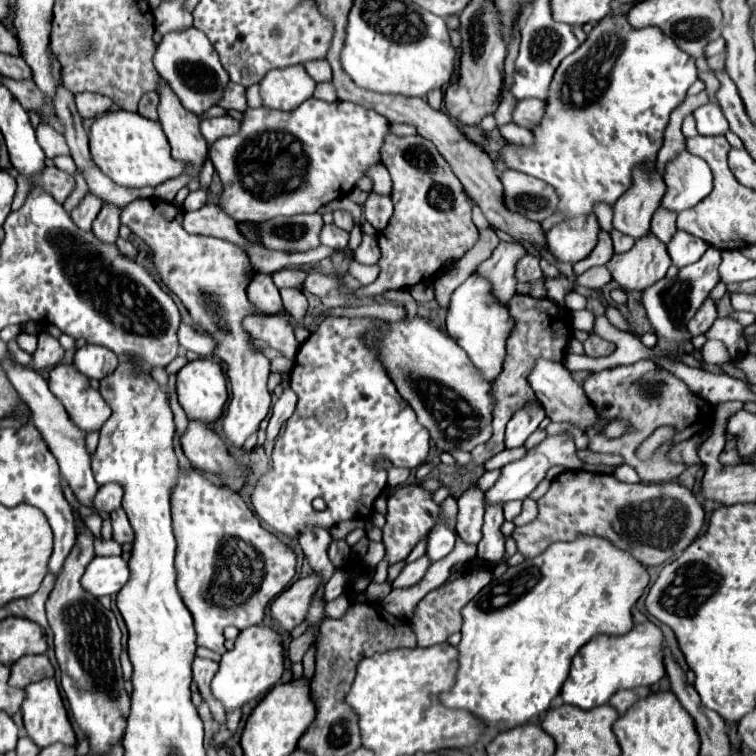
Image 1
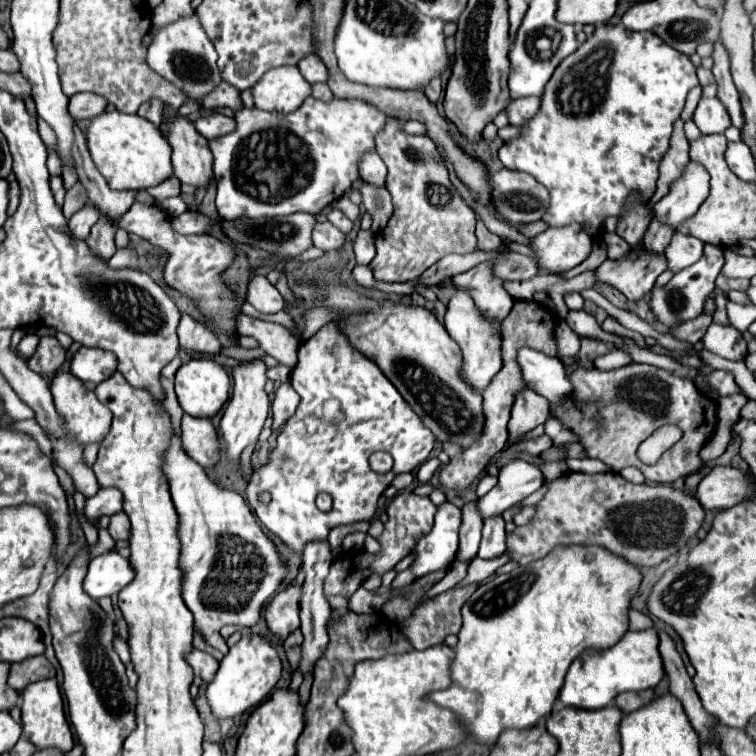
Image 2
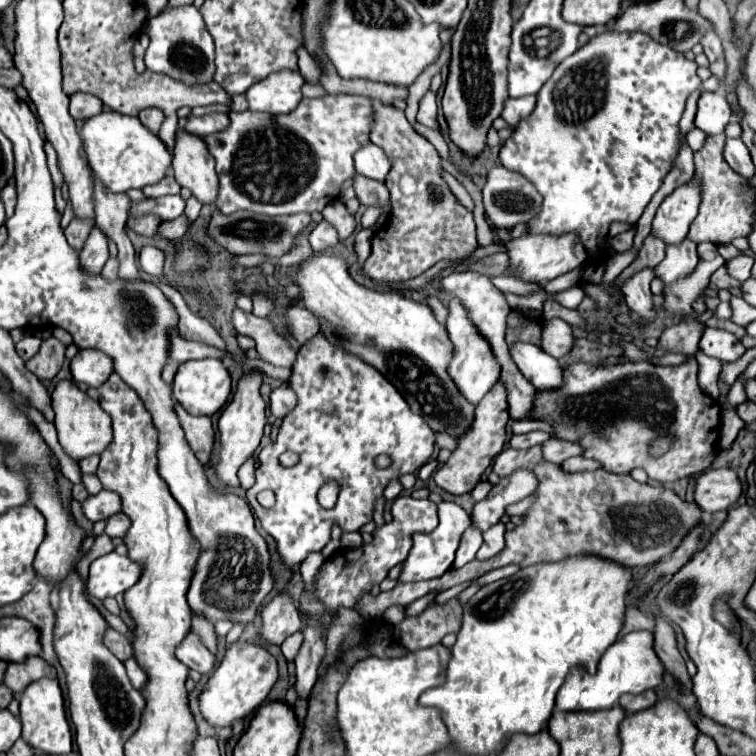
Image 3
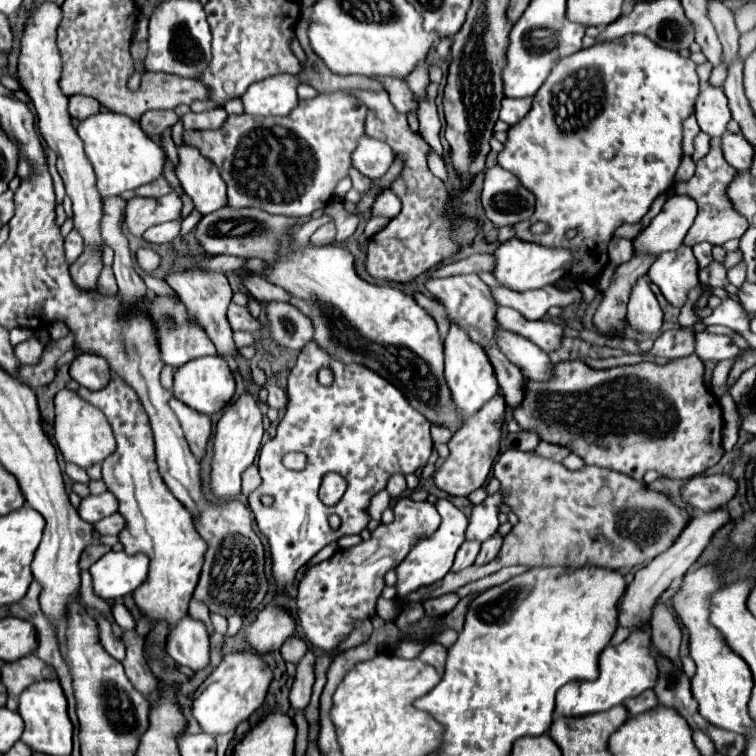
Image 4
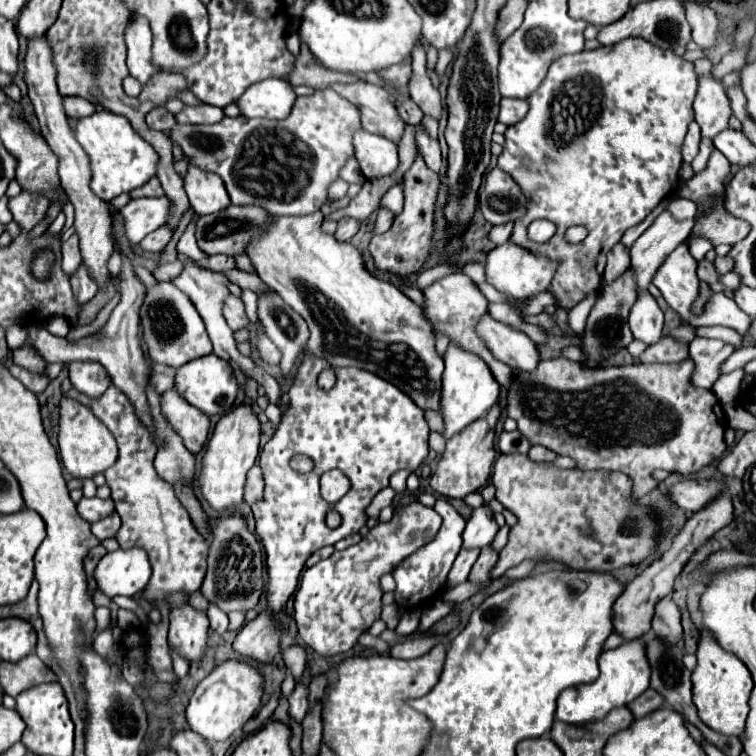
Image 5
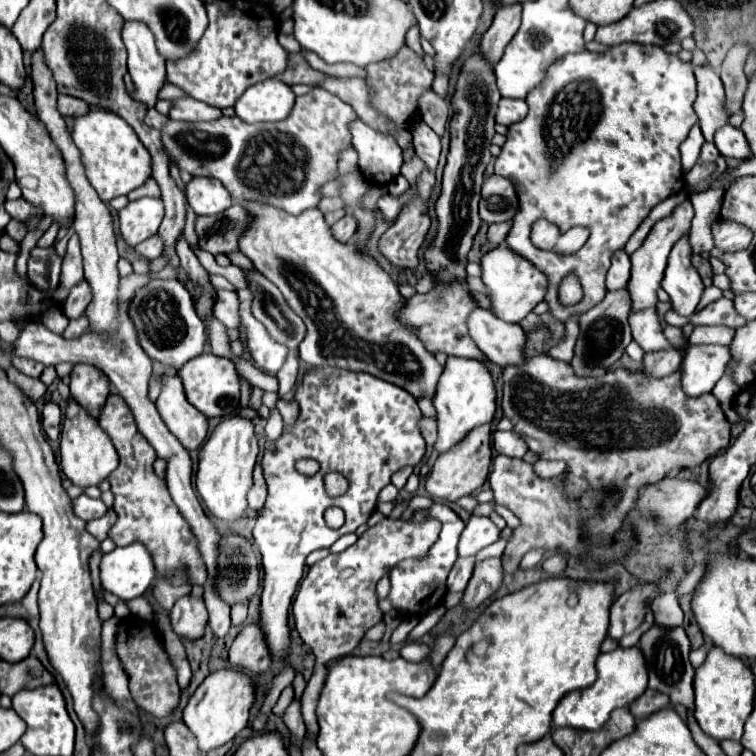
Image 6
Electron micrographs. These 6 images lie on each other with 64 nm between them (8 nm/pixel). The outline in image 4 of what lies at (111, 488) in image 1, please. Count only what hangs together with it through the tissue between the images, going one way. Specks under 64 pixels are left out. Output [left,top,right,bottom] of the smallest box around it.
[78,492,118,524]

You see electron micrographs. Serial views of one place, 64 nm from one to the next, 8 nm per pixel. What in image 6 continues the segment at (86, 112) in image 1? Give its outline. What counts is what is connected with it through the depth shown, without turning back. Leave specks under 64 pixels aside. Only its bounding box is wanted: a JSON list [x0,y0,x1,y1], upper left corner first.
[58,96,88,116]

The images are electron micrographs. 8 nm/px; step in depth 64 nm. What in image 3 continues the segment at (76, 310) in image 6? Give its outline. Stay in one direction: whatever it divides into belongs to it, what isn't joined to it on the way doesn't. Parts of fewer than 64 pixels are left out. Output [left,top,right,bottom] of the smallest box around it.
[80,228,108,276]

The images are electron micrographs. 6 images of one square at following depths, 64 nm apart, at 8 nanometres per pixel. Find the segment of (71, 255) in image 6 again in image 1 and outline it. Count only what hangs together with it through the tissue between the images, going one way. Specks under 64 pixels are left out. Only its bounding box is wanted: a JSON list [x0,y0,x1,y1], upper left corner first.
[70,196,102,230]

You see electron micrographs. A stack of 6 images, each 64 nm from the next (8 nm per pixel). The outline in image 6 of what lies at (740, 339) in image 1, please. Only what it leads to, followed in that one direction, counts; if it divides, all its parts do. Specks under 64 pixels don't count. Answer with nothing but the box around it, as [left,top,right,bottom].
[682,346,728,396]

